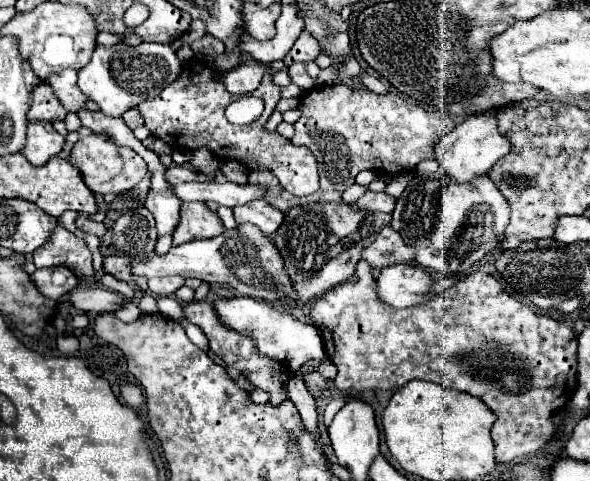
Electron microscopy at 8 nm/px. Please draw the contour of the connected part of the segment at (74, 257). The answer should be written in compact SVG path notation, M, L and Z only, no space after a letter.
M58 226L52 234L52 238L40 246L34 254L36 268L48 268L48 266L60 266L62 262L76 272L82 272L86 276L92 276L92 252L72 232Z

